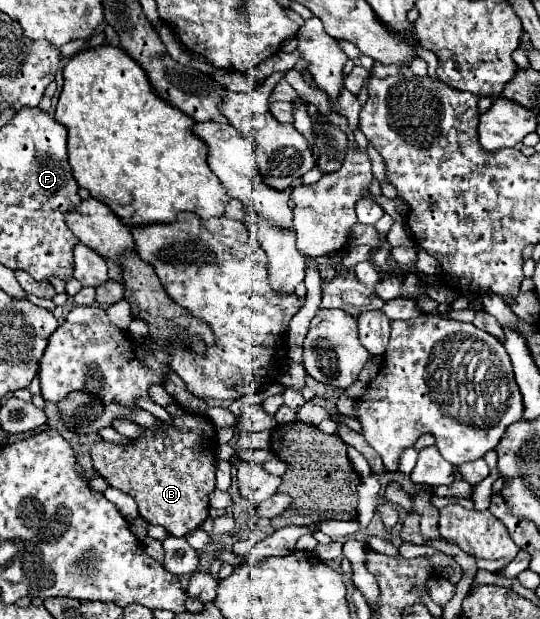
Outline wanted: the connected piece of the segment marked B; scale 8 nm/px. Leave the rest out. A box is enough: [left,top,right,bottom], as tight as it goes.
[92,406,216,536]

